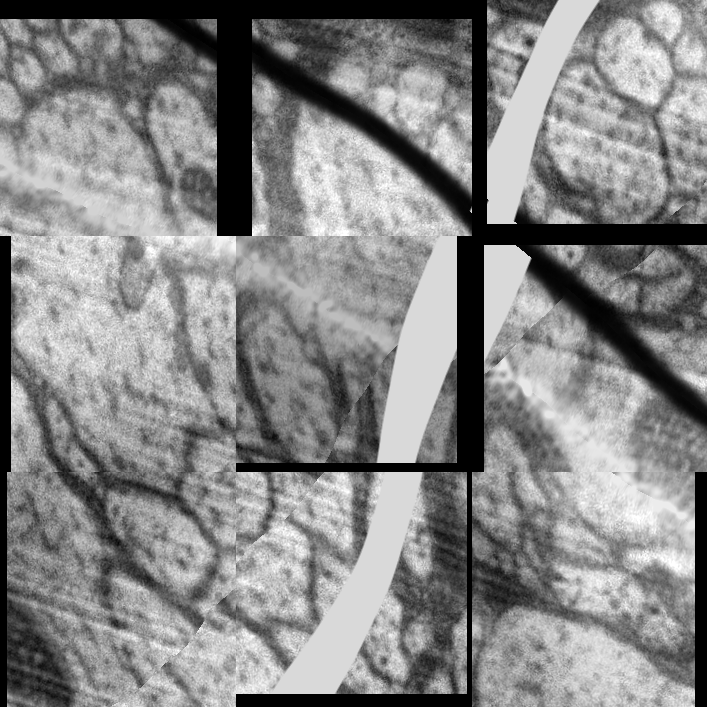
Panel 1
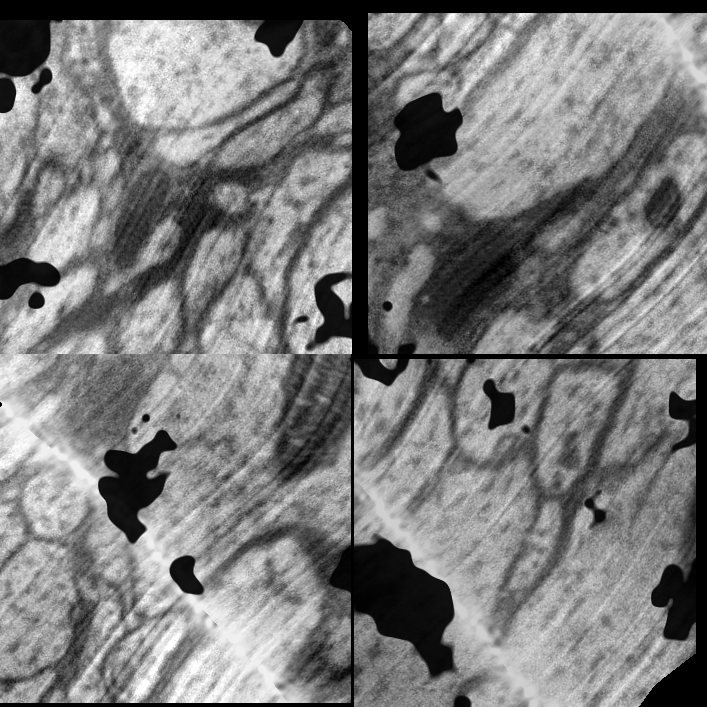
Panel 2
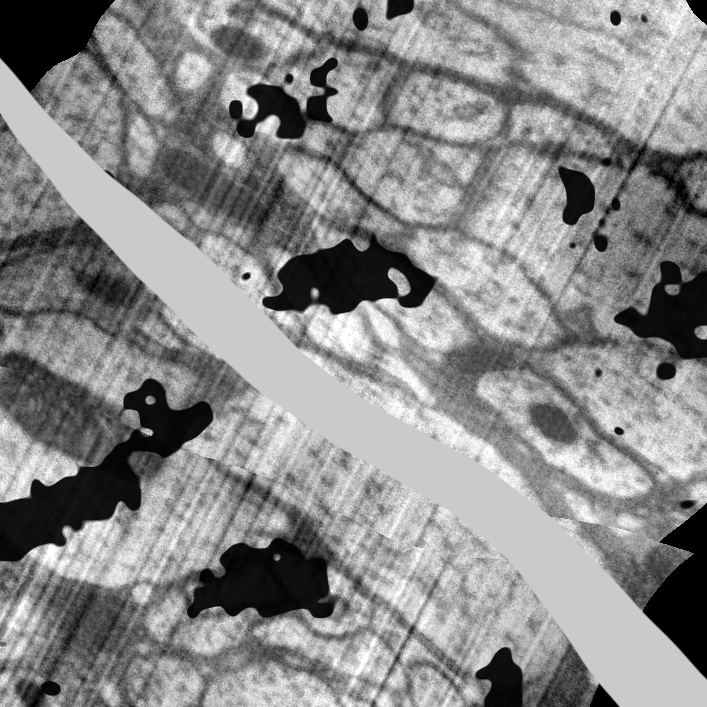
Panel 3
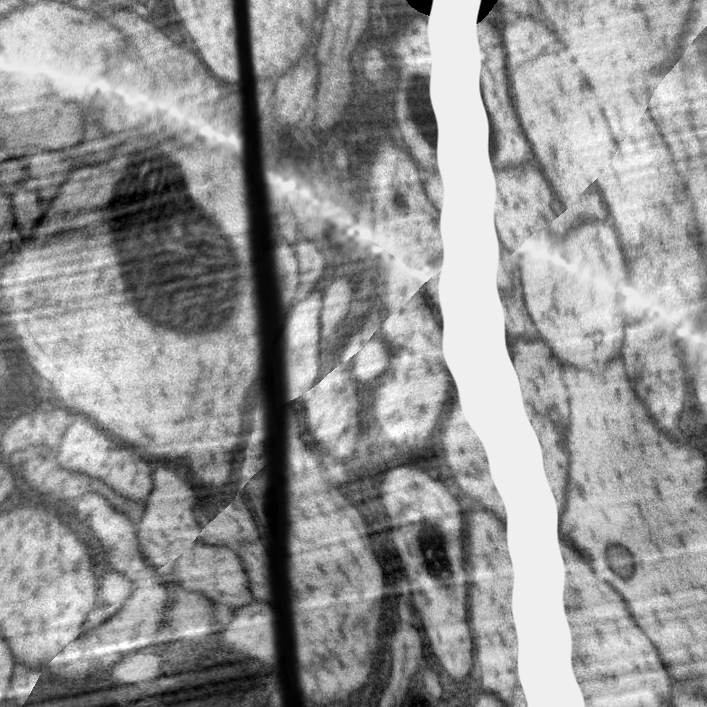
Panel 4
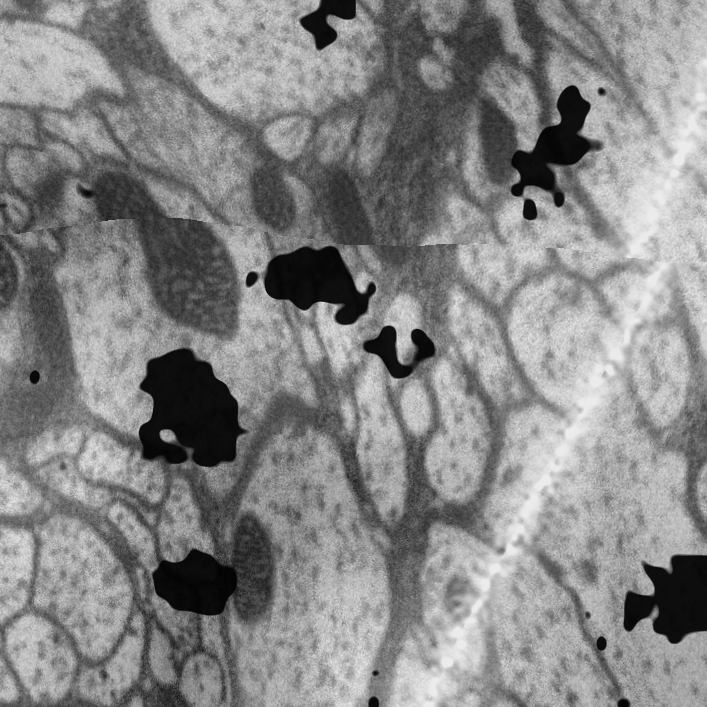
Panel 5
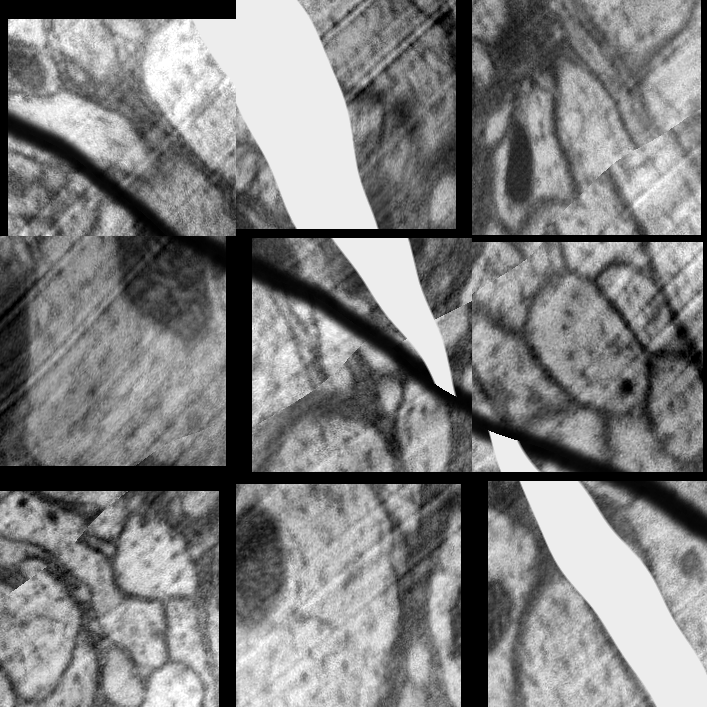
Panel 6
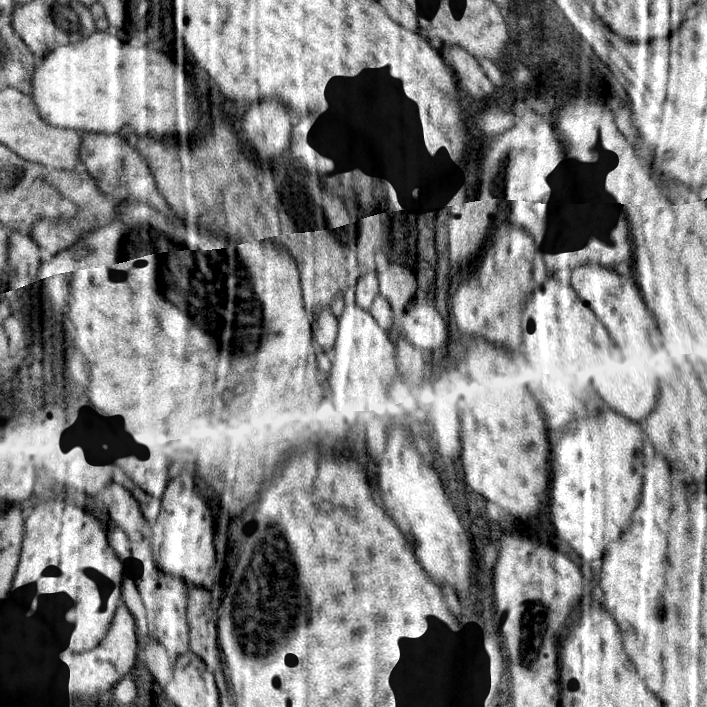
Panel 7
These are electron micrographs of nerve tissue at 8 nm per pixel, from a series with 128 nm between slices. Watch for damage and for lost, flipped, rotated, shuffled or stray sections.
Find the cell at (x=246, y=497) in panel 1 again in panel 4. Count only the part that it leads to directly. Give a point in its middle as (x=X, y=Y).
(x=568, y=305)

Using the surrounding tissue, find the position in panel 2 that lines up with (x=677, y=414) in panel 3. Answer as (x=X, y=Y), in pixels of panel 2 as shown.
(x=660, y=341)

